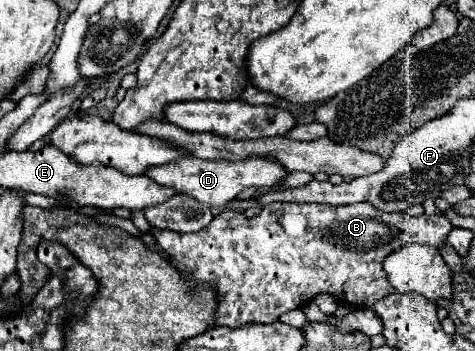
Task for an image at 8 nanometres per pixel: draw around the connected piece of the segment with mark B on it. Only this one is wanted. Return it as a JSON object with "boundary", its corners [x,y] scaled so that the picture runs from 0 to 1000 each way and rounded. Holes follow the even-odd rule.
{"boundary":[[[577,575],[552,593],[552,604],[535,621],[518,621],[514,604],[472,598],[451,615],[446,632],[417,661],[404,667],[371,667],[362,655],[328,655],[320,650],[320,672],[345,707],[358,746],[387,775],[387,798],[400,821],[413,809],[442,809],[459,826],[459,877],[451,929],[505,934],[514,923],[573,923],[598,889],[632,877],[644,855],[665,849],[678,832],[707,843],[741,872],[779,877],[787,860],[804,855],[821,838],[821,809],[804,769],[804,741],[851,695],[880,689],[926,701],[952,638],[939,615],[863,615],[855,604],[800,604],[783,581],[733,581],[733,587],[691,587],[691,581],[619,581],[619,575]],[[619,610],[636,615],[640,650],[623,650],[623,661],[606,661],[594,644],[594,621]]]}

